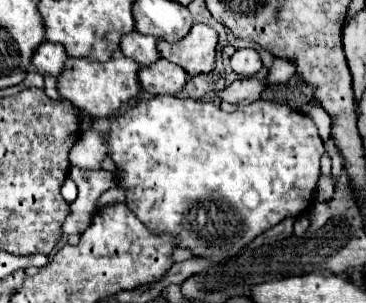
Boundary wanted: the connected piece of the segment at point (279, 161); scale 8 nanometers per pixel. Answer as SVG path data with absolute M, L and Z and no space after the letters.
M157 95L151 99L143 99L139 105L119 115L107 133L107 145L109 145L109 157L115 161L117 169L121 171L119 183L127 187L125 203L129 205L129 209L155 233L165 233L165 231L173 233L177 247L189 247L197 257L209 257L211 261L221 261L225 257L235 255L239 249L249 245L257 235L261 235L269 227L281 223L287 217L299 217L301 213L305 213L313 205L313 195L319 181L319 161L325 153L325 147L321 137L317 135L315 123L287 105L275 105L259 99L255 103L237 107L233 113L225 113L213 101L203 101L203 99L195 101L195 99L175 97L175 95Z

